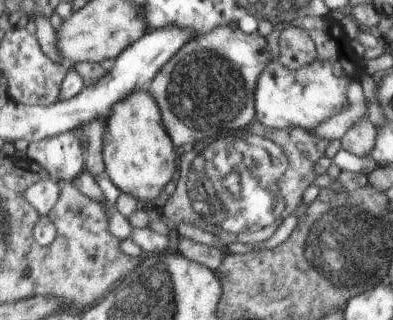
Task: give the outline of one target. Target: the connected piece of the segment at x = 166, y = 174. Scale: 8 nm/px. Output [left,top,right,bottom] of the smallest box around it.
[102,90,177,201]

